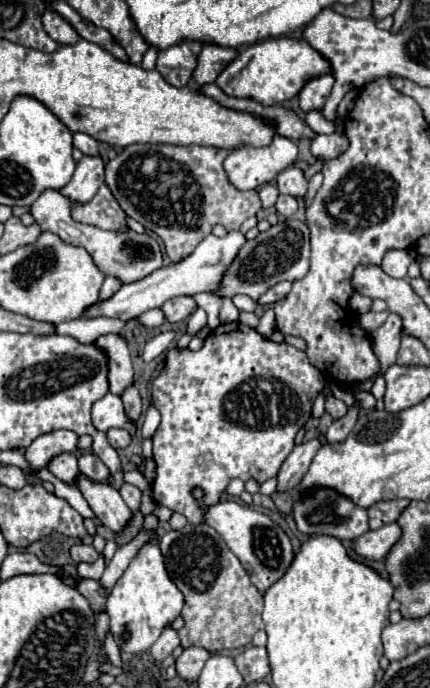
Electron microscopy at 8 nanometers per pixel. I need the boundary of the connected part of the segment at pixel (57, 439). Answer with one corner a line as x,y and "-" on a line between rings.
66,429
60,431
50,431
40,435
38,439
32,441
32,445
24,451
24,457
32,469
32,473
36,473
38,469
48,467
48,463
66,451
76,451
76,443
78,443
78,435

